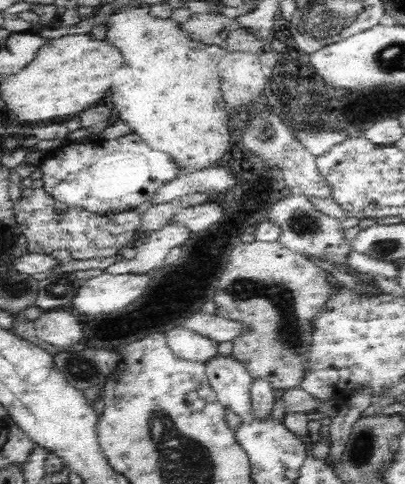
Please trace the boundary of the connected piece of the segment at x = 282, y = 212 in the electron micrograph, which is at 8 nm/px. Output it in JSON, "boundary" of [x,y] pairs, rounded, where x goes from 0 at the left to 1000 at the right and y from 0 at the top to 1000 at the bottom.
{"boundary":[[[723,395],[674,421],[659,440],[659,455],[696,469],[691,500],[701,508],[760,529],[763,535],[775,529],[815,545],[854,545],[857,525],[869,512],[867,498],[849,490],[849,475],[835,469],[844,455],[790,438],[760,409],[760,403]]]}

